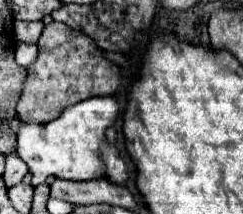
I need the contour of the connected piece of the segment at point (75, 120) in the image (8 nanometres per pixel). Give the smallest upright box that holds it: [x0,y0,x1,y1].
[17,96,119,184]

